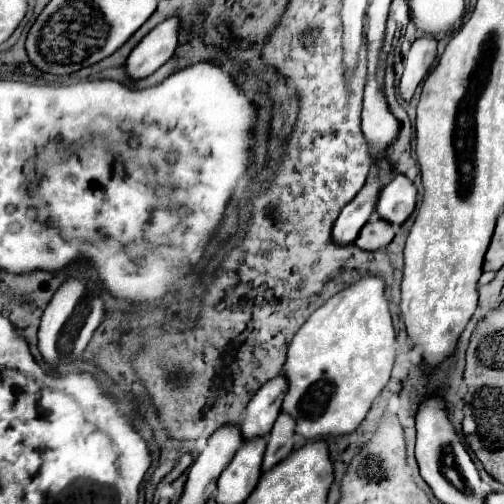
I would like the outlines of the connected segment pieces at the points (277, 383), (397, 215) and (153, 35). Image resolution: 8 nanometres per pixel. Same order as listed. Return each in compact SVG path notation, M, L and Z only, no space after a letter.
M279 374L251 398L251 402L247 404L245 418L239 422L243 440L253 440L271 432L273 422L281 410L281 400L285 398L285 388L285 376Z
M397 174L379 194L377 212L391 224L403 224L415 210L417 188L405 174Z
M169 18L153 28L129 54L127 58L127 74L133 80L141 80L151 76L157 68L161 68L177 48L177 32L179 20Z

